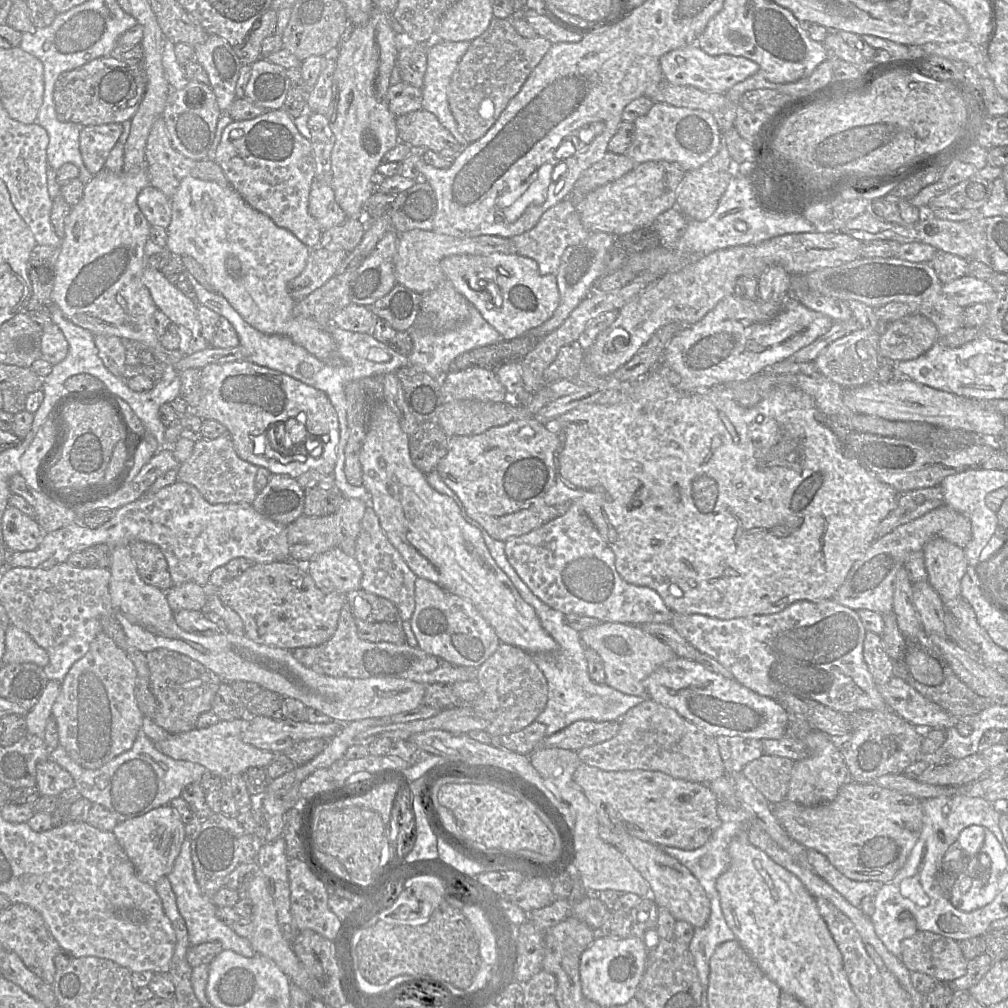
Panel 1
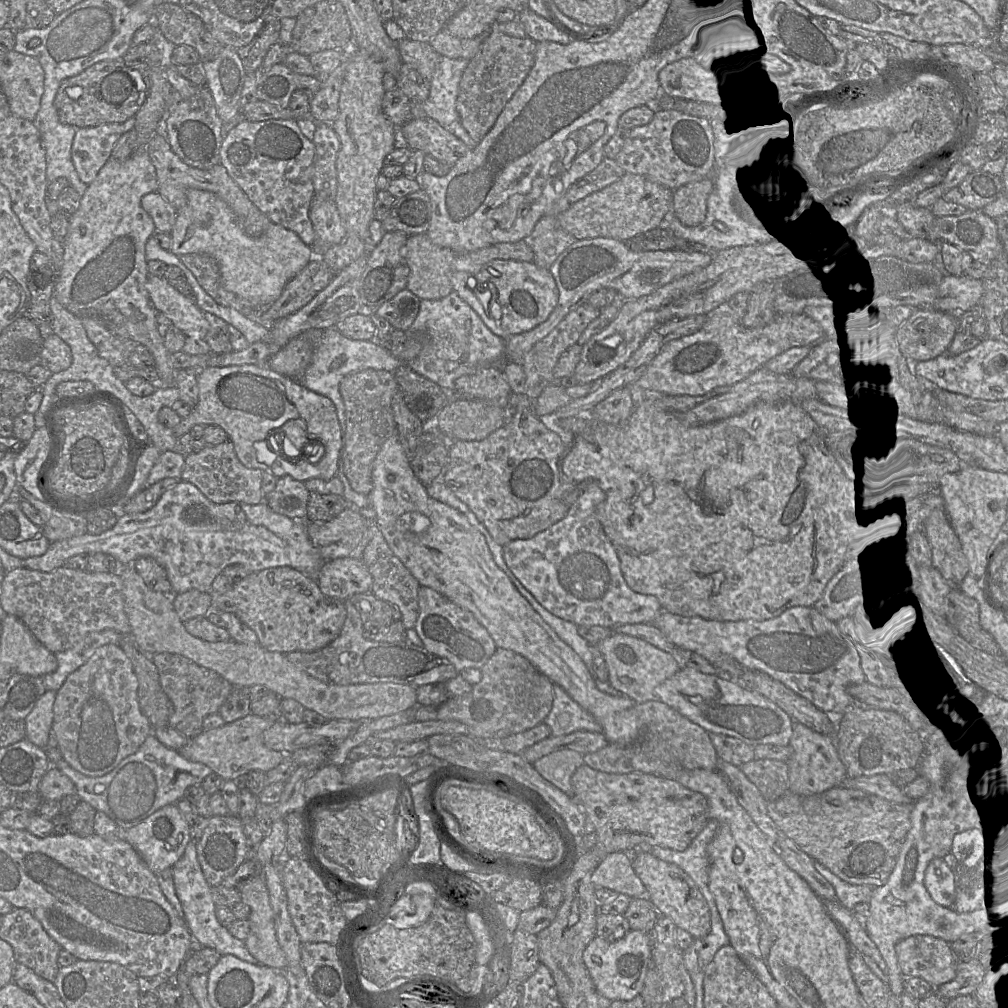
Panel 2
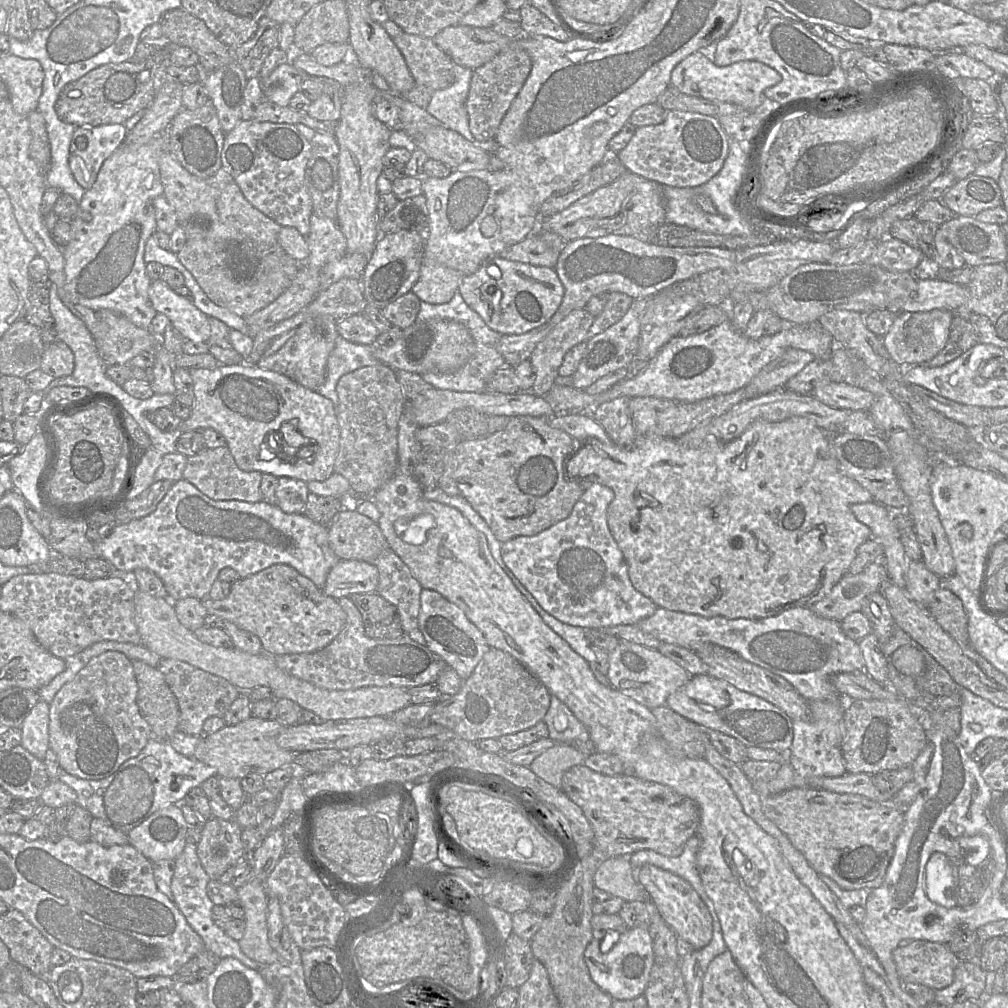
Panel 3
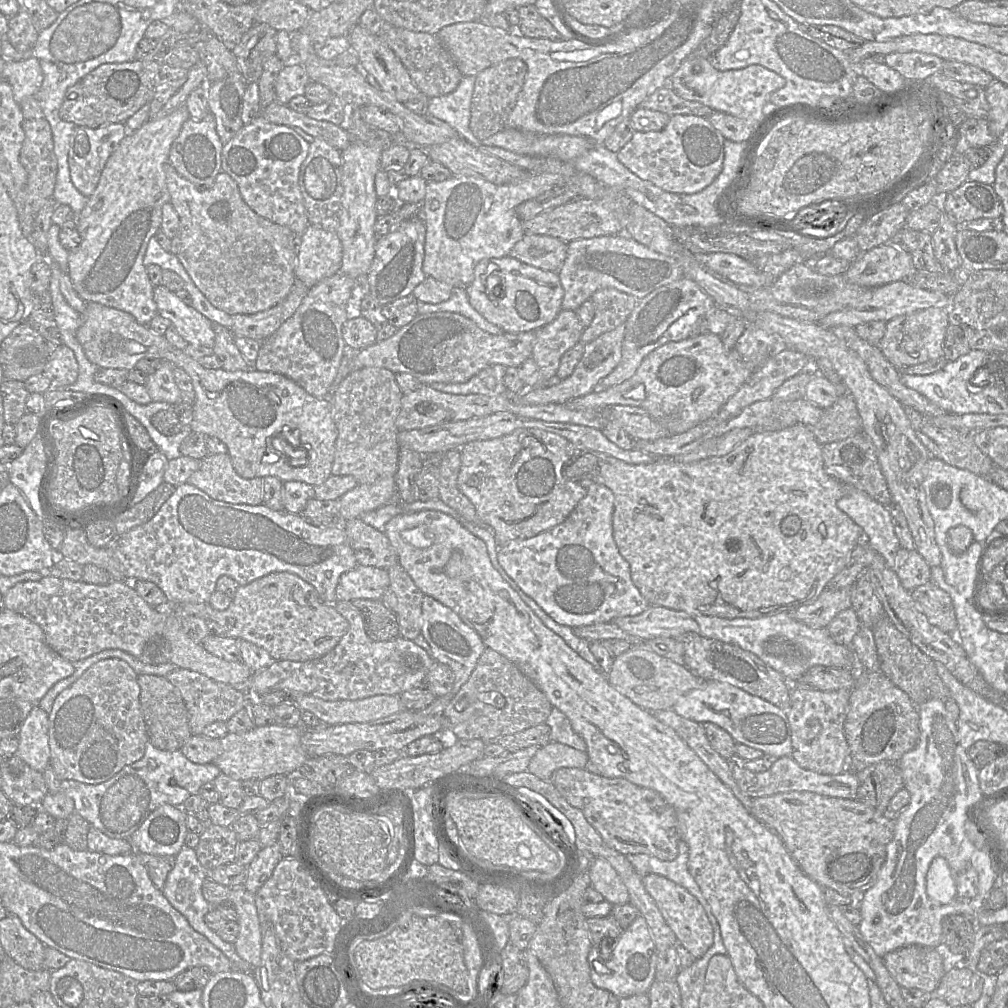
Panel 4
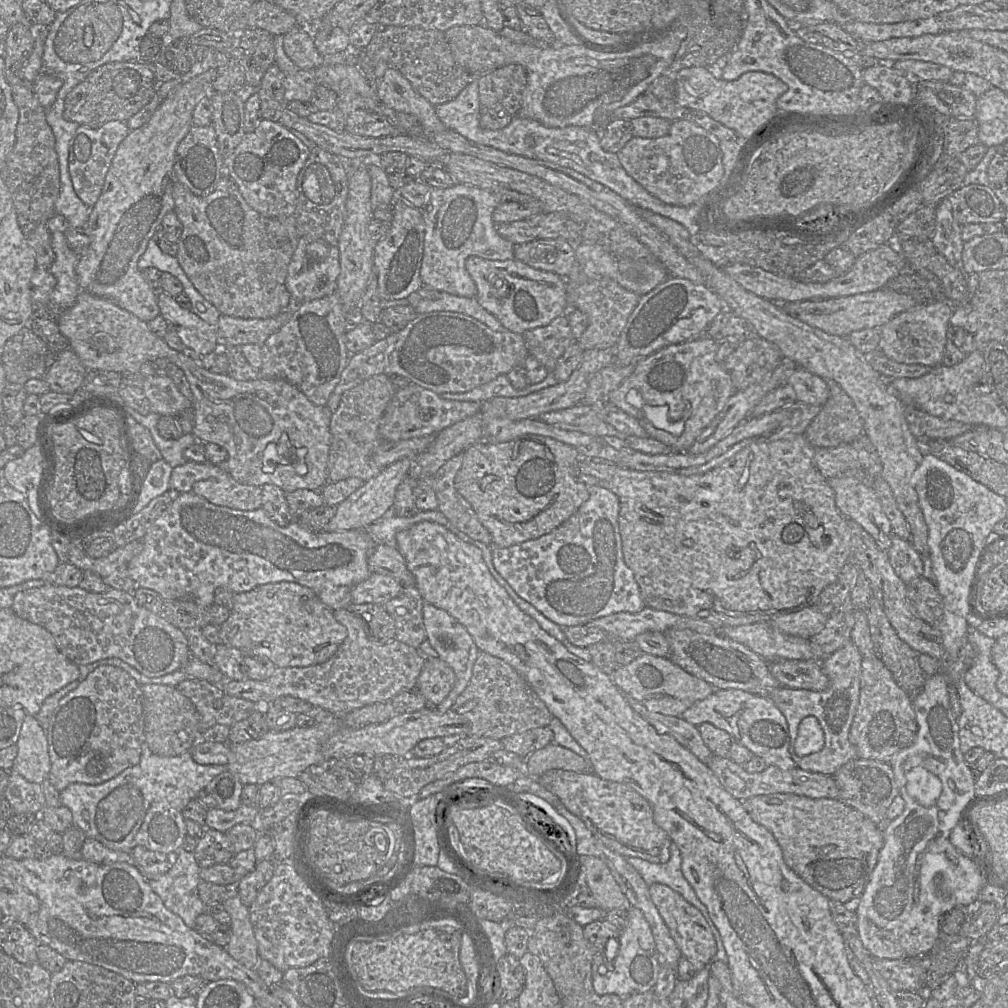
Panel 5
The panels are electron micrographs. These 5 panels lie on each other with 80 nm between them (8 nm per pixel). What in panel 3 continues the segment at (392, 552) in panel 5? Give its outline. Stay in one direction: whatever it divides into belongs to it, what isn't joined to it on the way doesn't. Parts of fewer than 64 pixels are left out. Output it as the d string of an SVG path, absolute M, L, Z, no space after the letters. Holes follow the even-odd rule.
M347 504L328 525L329 545L340 560L361 560L374 564L389 545L377 523L357 512L354 507Z

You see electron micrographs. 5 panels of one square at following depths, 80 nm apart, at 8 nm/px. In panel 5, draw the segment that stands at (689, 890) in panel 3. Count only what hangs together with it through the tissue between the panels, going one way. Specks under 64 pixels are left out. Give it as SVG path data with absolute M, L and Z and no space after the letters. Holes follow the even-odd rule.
M664 884L650 885L649 893L681 955L688 960L694 973L699 972L717 952L716 941L704 916L678 892Z

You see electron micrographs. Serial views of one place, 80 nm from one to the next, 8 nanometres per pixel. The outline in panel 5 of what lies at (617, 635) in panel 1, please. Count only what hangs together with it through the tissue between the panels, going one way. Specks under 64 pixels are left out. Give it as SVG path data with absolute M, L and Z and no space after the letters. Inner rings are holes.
M642 653L625 666L618 666L611 675L613 682L623 694L629 694L641 702L648 710L668 716L682 717L683 712L693 704L711 695L716 688L673 663L668 657L659 657Z

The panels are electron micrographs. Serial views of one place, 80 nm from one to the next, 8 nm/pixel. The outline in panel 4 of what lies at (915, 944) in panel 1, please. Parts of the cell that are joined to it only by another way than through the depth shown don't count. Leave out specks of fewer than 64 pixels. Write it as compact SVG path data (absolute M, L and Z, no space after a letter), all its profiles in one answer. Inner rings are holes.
M902 947L886 954L883 962L893 979L903 988L930 993L945 975L942 951L935 947Z

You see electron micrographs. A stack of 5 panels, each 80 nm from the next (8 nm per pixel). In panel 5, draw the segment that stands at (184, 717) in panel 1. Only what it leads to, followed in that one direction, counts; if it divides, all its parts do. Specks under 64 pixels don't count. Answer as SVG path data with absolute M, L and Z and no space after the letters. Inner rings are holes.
M188 677L175 688L192 702L199 713L202 732L216 724L232 727L248 719L259 707L252 701L226 694L220 685L198 678Z

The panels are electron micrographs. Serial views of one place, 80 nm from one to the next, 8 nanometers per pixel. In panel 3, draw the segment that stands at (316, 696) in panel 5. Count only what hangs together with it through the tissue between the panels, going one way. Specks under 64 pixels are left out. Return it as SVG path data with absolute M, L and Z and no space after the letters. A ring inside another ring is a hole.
M341 598L338 602L346 613L346 624L340 634L317 652L274 656L280 669L320 688L354 690L369 686L410 689L435 683L448 666L427 646L419 645L407 635L396 639L369 638L364 630L362 616L351 598Z

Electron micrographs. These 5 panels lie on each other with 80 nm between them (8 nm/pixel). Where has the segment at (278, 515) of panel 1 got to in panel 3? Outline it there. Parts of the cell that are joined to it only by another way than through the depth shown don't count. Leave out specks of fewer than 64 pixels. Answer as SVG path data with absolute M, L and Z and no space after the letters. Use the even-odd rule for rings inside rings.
M280 477L276 487L275 505L287 514L303 514L309 493L306 482Z

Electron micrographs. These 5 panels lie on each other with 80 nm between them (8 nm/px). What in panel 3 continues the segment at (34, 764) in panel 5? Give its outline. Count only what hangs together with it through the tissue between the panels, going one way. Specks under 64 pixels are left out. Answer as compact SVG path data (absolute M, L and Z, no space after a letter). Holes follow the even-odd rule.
M40 699L21 726L22 740L20 745L42 761L44 761L46 752L50 748L49 712L49 704Z

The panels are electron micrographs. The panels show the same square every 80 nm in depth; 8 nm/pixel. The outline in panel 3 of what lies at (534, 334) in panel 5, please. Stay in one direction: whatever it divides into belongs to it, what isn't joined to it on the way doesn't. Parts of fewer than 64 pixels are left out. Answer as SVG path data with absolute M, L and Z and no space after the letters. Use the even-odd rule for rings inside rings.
M584 308L575 309L536 345L529 358L535 374L530 391L533 395L544 397L554 386L565 354L575 345L585 341L594 319L595 317Z

